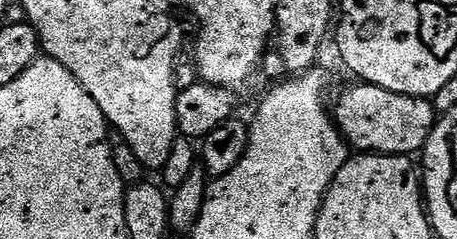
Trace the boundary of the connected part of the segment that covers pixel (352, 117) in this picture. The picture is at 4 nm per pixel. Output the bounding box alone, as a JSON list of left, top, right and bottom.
[333,85,437,155]

